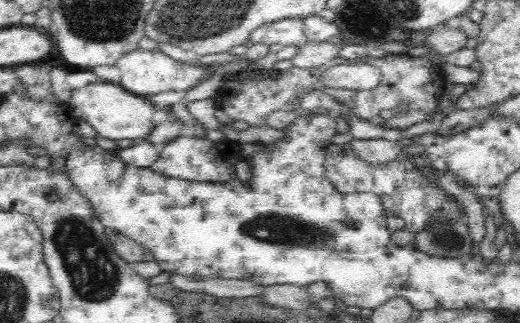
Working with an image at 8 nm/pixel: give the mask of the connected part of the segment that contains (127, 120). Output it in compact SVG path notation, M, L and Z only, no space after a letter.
M100 81L89 83L78 89L71 89L71 96L66 104L72 117L88 123L102 139L143 141L153 128L151 119L154 104L145 98L128 93L119 83Z

